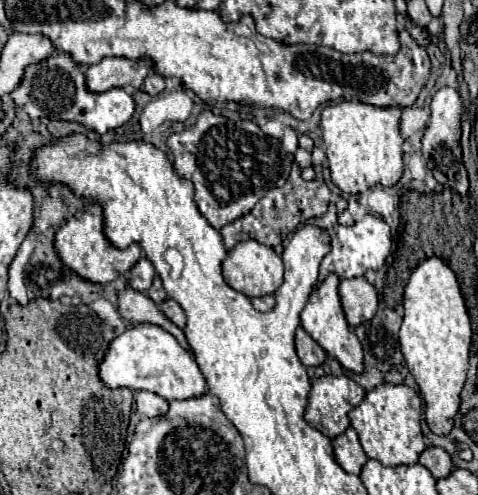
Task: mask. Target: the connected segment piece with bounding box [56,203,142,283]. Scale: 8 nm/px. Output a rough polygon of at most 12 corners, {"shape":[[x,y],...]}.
{"shape":[[86,205],[56,229],[72,271],[114,281],[142,257],[106,239],[102,207]]}

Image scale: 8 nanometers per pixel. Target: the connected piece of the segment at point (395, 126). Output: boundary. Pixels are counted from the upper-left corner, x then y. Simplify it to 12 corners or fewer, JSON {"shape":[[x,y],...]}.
{"shape":[[358,99],[320,115],[344,193],[404,171],[400,113]]}

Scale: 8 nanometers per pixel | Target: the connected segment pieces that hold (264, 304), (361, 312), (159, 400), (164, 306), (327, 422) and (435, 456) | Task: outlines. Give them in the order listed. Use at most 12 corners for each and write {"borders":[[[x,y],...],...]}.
{"borders":[[[272,295],[252,297],[252,307],[258,311],[270,311],[274,307]],[[344,279],[340,297],[346,321],[358,327],[378,307],[374,285]],[[136,391],[136,411],[160,417],[168,401],[150,391]],[[174,299],[162,301],[160,309],[180,329],[186,315]],[[350,377],[312,383],[304,419],[334,439],[366,391]],[[440,447],[424,449],[420,465],[436,479],[454,469],[450,455]]]}

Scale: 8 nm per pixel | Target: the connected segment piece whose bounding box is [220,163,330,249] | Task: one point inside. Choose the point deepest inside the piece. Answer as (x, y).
(282, 209)

